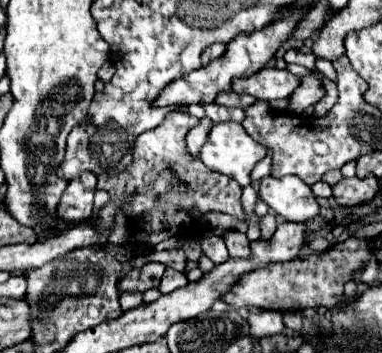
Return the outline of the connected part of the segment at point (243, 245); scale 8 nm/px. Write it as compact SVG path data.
M227 231L223 235L225 239L225 245L229 249L229 255L231 257L241 257L241 259L249 259L251 257L251 249L249 249L249 241L243 233L237 233L237 231Z

